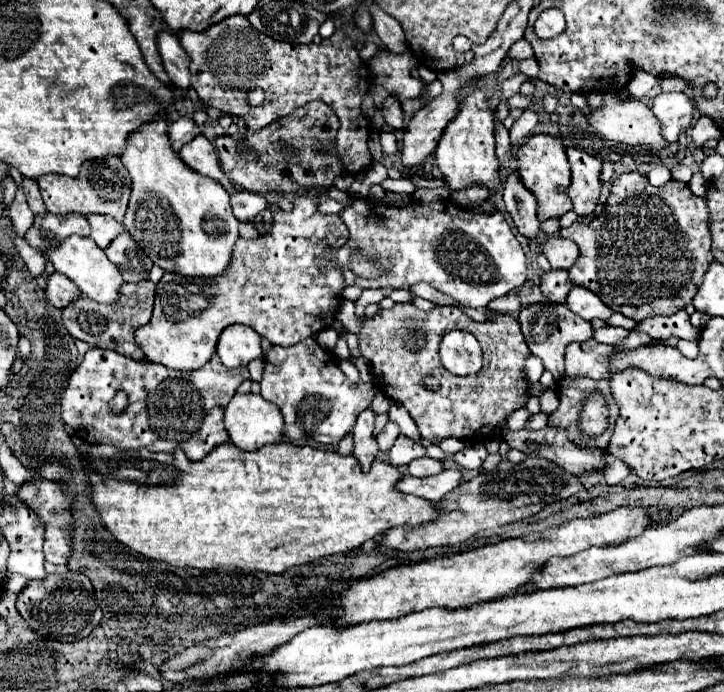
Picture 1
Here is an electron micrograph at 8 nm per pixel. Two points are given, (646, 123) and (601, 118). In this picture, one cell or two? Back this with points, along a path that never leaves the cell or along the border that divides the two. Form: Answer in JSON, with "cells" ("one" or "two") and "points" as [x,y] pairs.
{"cells":"one","points":[[634,121]]}

